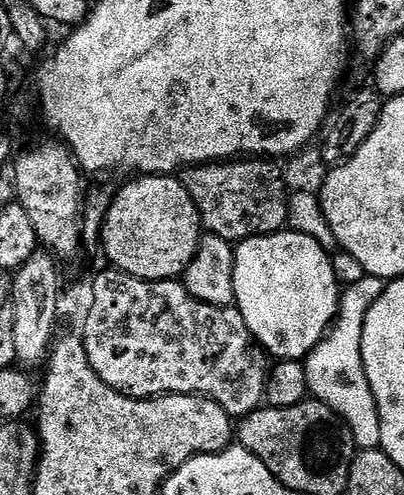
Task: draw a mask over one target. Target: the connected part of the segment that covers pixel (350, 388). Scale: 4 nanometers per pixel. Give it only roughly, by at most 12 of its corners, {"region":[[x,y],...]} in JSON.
{"region":[[379,277],[342,290],[339,312],[305,358],[312,398],[360,450],[379,449],[361,335]]}

